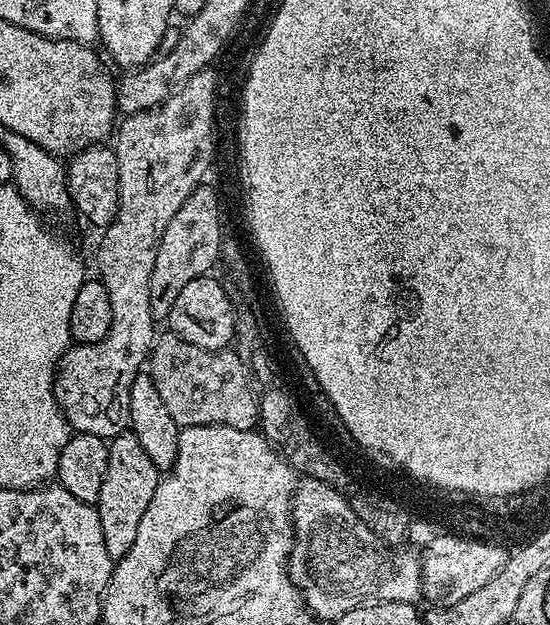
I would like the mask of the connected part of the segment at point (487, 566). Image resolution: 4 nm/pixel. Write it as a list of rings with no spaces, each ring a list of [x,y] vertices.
[[[437,540],[436,544],[432,544],[432,551],[428,552],[428,556],[425,558],[425,589],[421,592],[422,597],[427,601],[430,600],[430,605],[439,608],[450,608],[455,606],[455,602],[463,602],[463,598],[467,598],[467,594],[475,594],[475,590],[479,590],[479,586],[487,586],[487,582],[491,582],[491,578],[495,578],[495,574],[499,574],[499,570],[505,564],[505,558],[507,555],[506,549],[500,543],[486,542],[485,540],[475,540],[473,542],[462,542],[462,540]]]

